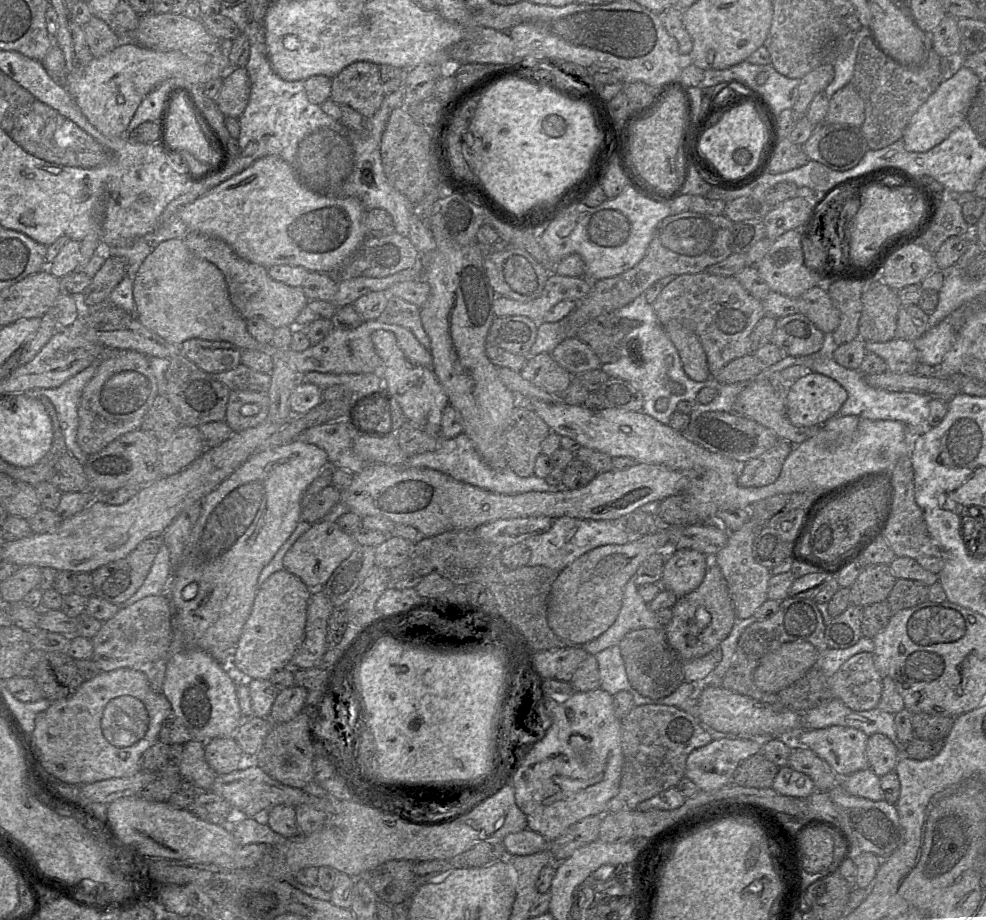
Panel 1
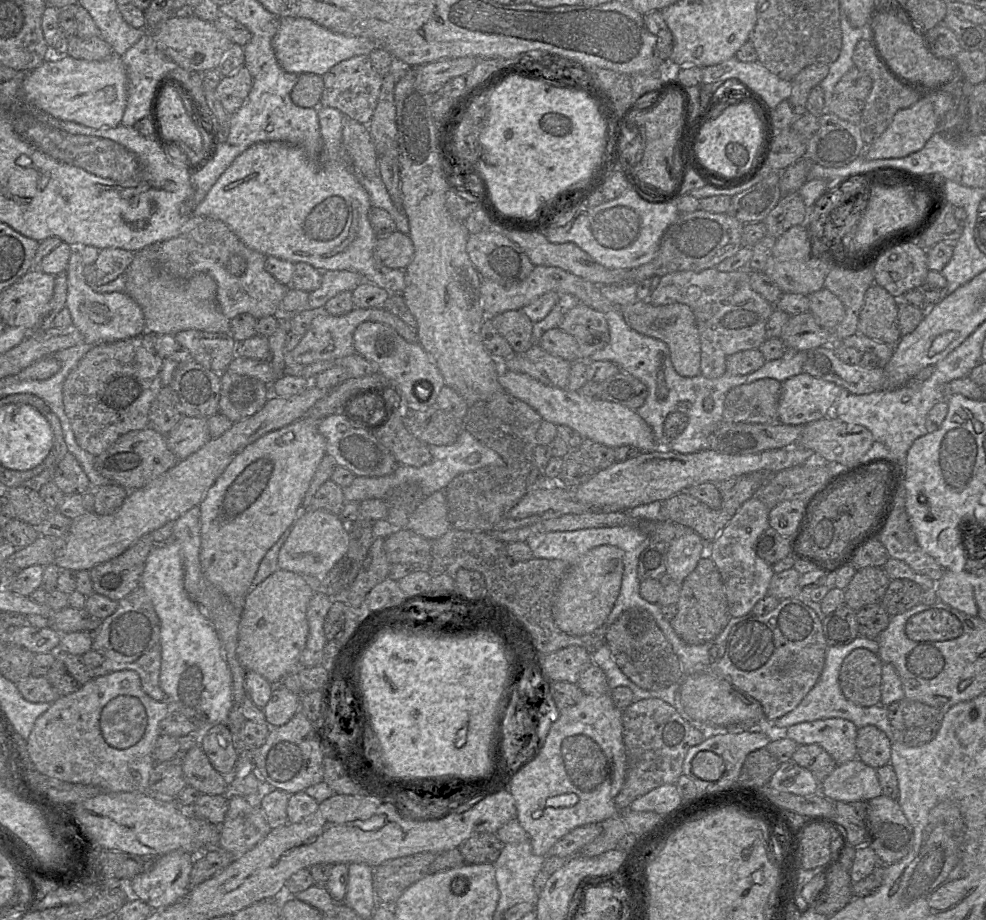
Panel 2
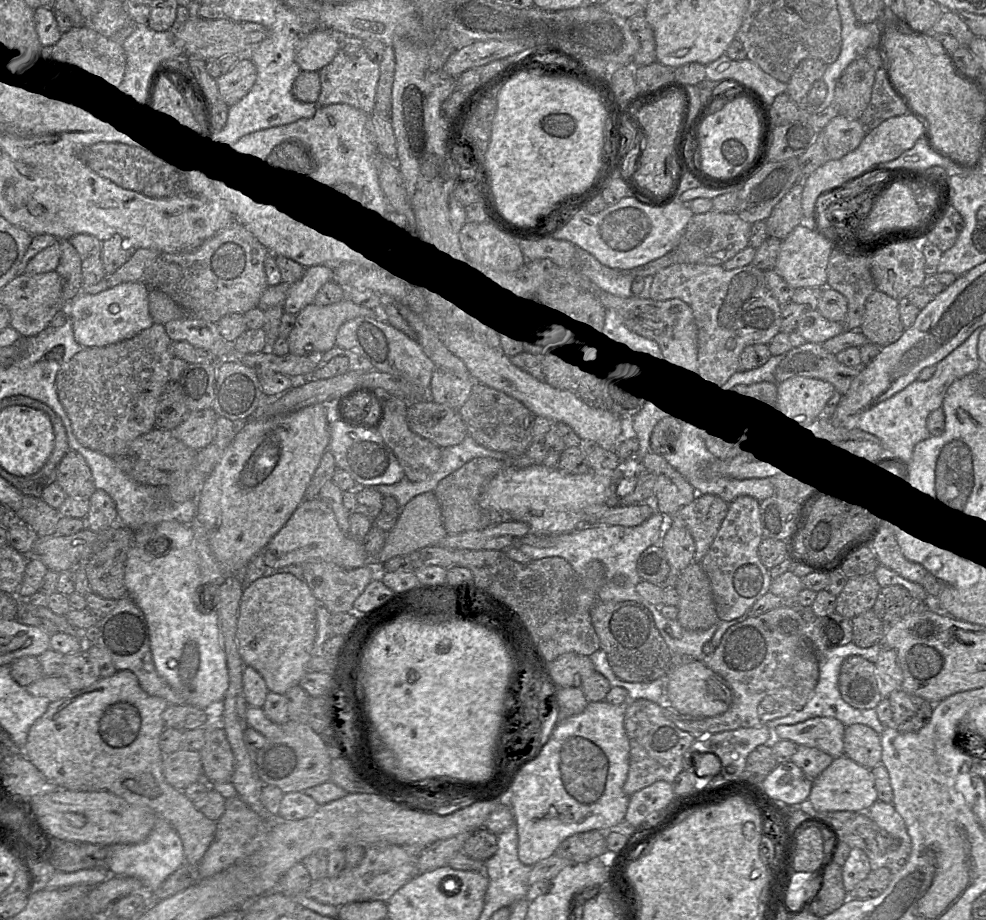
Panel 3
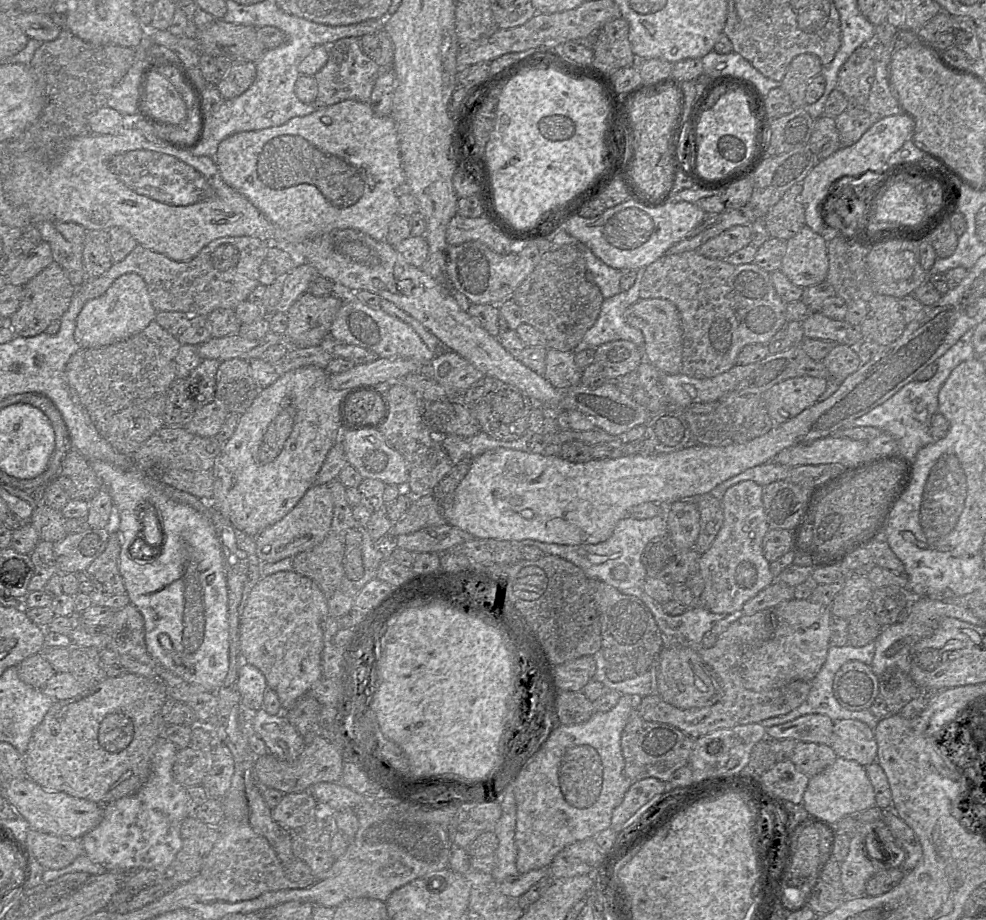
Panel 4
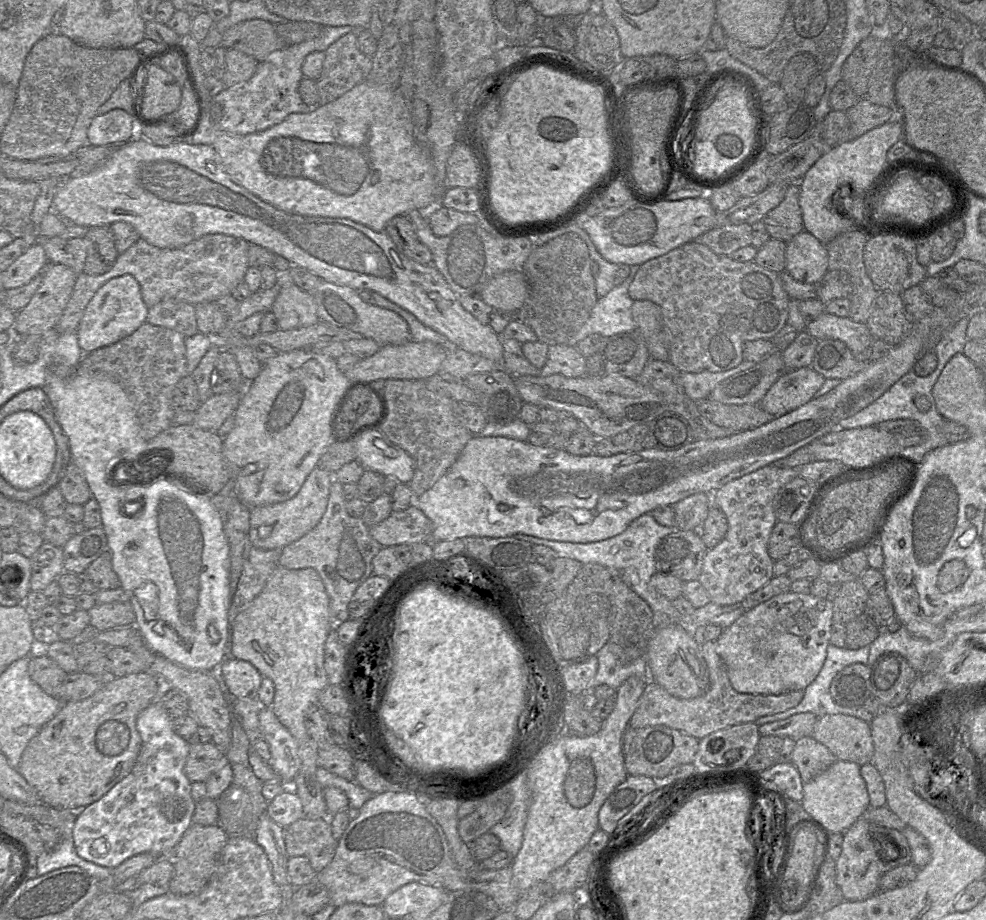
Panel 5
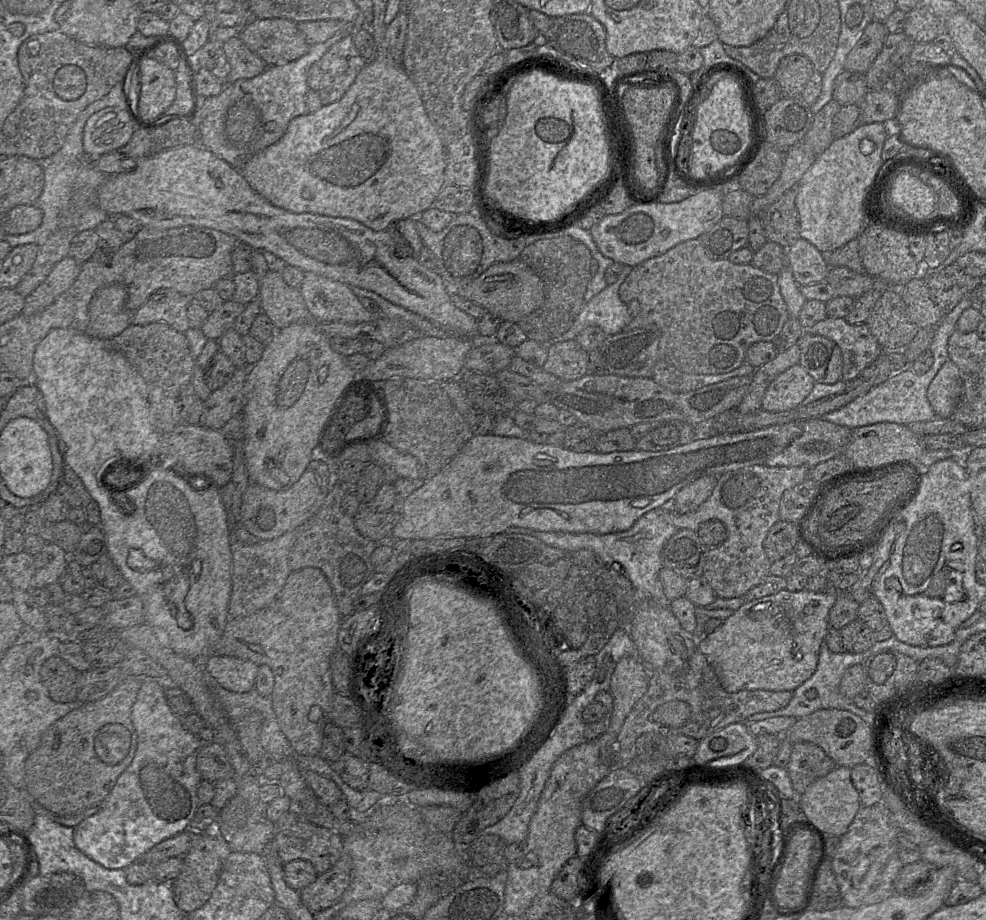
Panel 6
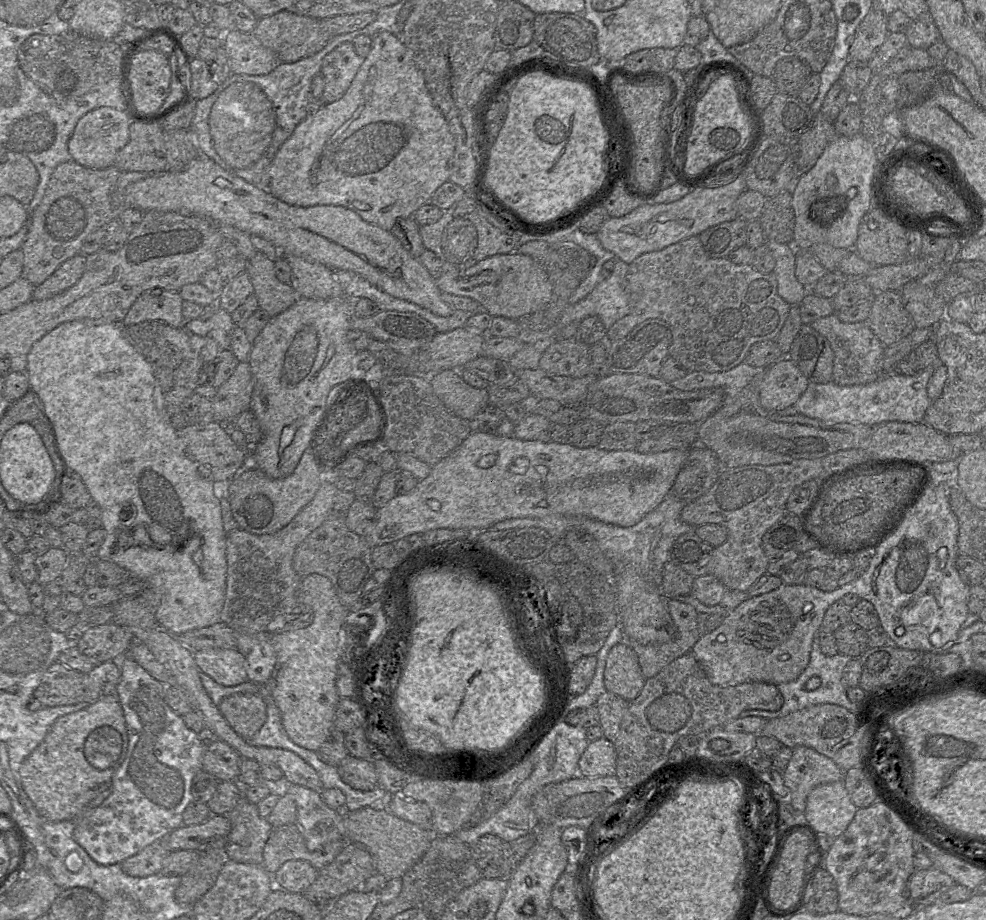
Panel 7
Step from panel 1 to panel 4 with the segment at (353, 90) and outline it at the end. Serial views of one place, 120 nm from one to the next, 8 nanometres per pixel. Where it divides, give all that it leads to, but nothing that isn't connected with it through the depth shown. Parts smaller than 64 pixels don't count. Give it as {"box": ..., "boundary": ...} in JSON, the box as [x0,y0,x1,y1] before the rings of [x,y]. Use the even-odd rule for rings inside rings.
{"box":[313,38,380,109],"boundary":[[[341,38],[329,46],[327,63],[314,75],[318,84],[318,94],[313,105],[317,109],[345,100],[369,103],[379,72],[380,66],[363,52],[359,38]]]}

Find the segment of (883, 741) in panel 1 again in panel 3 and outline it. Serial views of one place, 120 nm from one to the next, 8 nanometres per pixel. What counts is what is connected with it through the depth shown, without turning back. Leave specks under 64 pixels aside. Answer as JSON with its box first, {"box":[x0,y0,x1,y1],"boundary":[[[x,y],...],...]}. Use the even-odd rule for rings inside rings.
{"box":[844,724,882,769],"boundary":[[[864,724],[845,726],[844,755],[856,763],[872,769],[881,763],[882,746],[880,735]]]}

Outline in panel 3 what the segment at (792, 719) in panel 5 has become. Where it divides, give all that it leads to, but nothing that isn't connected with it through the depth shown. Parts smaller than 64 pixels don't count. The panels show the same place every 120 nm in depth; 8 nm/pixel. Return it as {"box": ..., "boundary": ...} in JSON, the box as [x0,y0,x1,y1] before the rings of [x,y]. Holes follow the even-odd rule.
{"box":[775,717,845,758],"boundary":[[[813,717],[796,724],[782,724],[775,728],[776,737],[779,739],[788,739],[797,745],[805,745],[817,748],[833,758],[844,755],[844,731],[845,725],[832,717]]]}

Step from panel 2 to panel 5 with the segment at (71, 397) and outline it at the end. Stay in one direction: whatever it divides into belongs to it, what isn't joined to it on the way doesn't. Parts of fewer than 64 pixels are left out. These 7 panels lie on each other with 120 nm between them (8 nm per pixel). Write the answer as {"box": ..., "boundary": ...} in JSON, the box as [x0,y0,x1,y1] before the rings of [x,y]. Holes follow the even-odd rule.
{"box":[77,322,188,442],"boundary":[[[144,322],[135,332],[120,341],[84,353],[77,371],[94,371],[111,377],[120,384],[134,407],[141,436],[148,442],[172,425],[172,393],[178,381],[188,375],[186,364],[185,337],[174,330]]]}

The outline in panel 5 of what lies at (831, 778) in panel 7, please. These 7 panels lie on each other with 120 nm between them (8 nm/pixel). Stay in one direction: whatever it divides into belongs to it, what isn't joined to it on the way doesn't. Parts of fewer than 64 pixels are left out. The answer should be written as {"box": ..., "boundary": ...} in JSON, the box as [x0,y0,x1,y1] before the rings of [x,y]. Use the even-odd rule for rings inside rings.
{"box":[791,736,837,783],"boundary":[[[804,736],[795,741],[791,763],[797,768],[803,783],[825,771],[837,758],[822,743],[812,736]]]}

